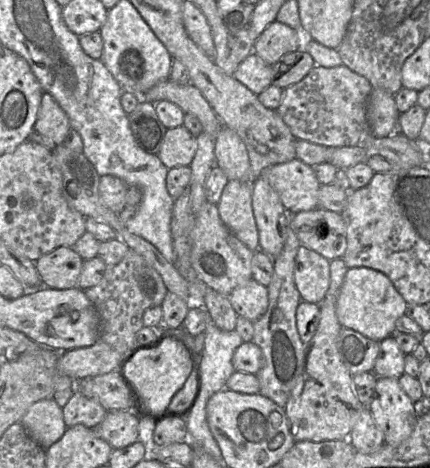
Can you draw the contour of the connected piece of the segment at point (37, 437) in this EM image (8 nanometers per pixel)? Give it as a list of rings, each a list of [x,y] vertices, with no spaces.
[[[45,398],[33,403],[20,422],[29,436],[44,449],[56,443],[67,429],[63,410],[54,398]]]

